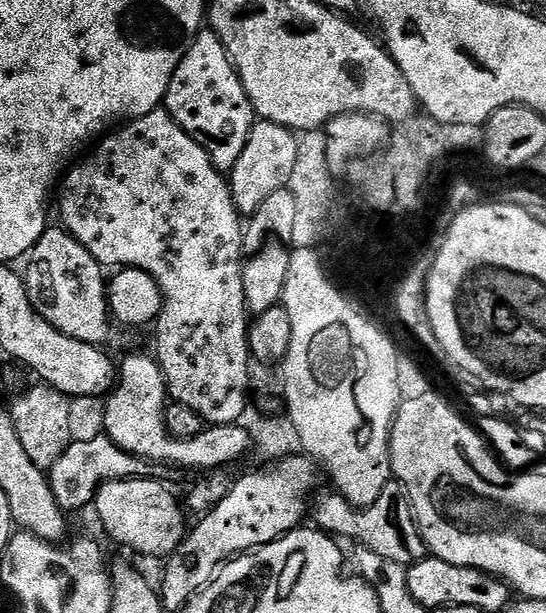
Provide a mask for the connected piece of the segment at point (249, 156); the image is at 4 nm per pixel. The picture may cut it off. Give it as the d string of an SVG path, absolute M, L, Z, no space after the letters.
M272 122L254 123L247 146L239 162L231 169L233 199L242 213L257 212L269 204L272 196L288 185L295 169L297 136Z

